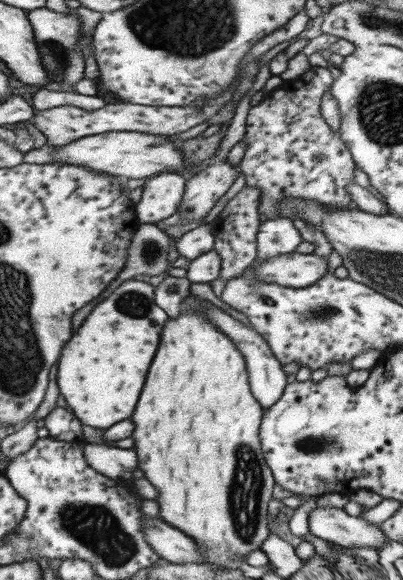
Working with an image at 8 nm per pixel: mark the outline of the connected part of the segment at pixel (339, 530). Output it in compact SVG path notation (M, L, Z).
M315 507L308 517L308 530L313 536L344 549L364 547L378 552L387 543L379 525L350 517L342 508Z

